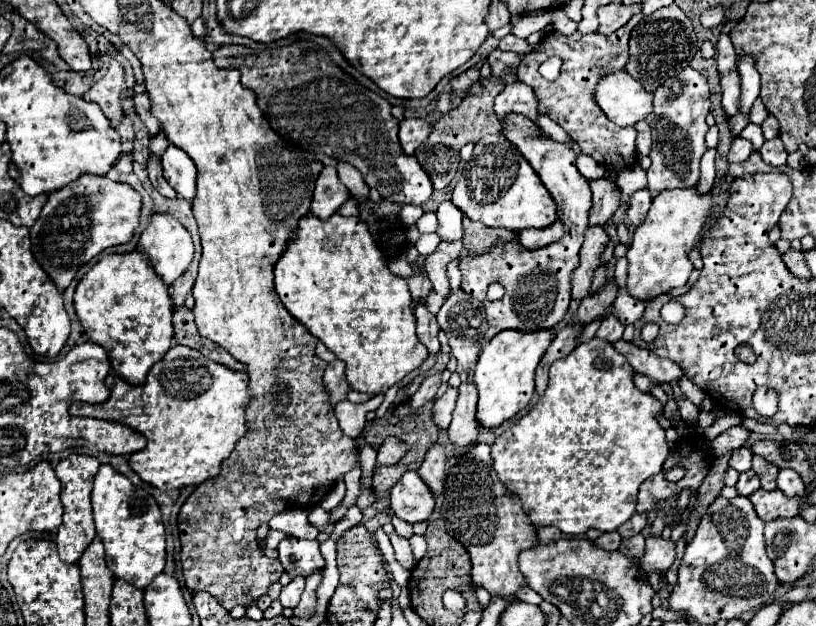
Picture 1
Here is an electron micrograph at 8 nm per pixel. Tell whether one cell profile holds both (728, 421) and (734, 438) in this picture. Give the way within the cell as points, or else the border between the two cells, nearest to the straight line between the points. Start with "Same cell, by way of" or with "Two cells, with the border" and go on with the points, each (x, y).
Two cells, with the border (711, 441), (713, 441), (713, 439), (716, 439), (719, 435), (721, 435), (721, 433), (725, 433), (725, 431), (728, 431), (733, 427), (742, 426)

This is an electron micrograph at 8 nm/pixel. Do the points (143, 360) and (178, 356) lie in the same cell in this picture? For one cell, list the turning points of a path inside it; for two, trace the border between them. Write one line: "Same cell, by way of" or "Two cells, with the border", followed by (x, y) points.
Two cells, with the border (111, 371), (117, 373), (121, 379), (124, 379), (131, 385), (143, 385), (149, 369), (155, 363), (161, 361), (167, 354), (167, 351), (174, 347)

